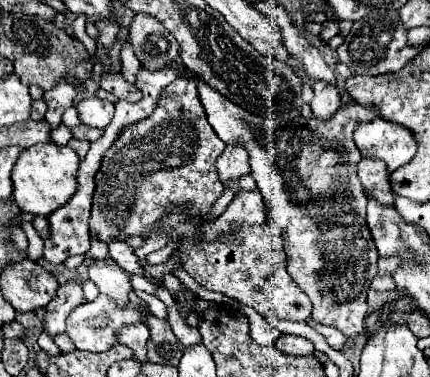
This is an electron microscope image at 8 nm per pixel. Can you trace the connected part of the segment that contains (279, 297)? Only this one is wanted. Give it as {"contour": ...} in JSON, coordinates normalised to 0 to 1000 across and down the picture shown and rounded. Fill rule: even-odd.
{"contour":[[[614,589],[609,599],[563,599],[544,621],[521,621],[493,647],[442,653],[423,668],[423,711],[474,764],[516,775],[563,812],[591,817],[605,838],[647,838],[651,849],[707,854],[721,844],[726,806],[712,780],[688,759],[665,716],[665,674],[656,610],[637,589]]]}

